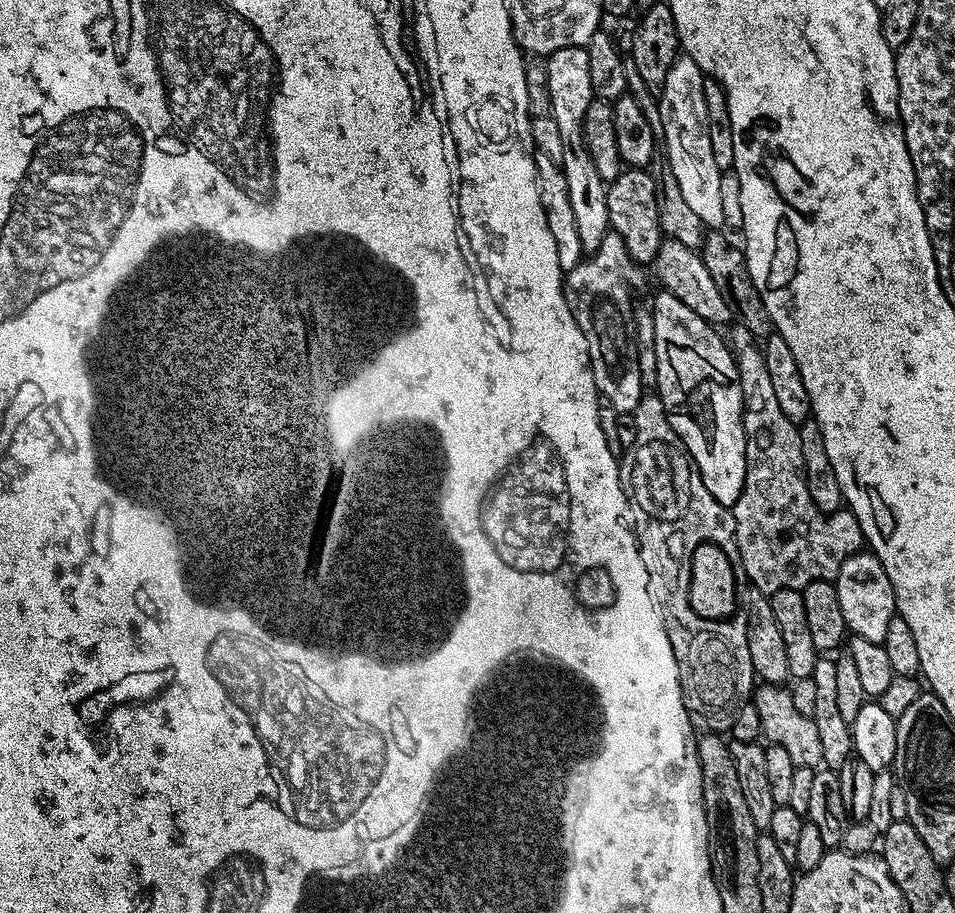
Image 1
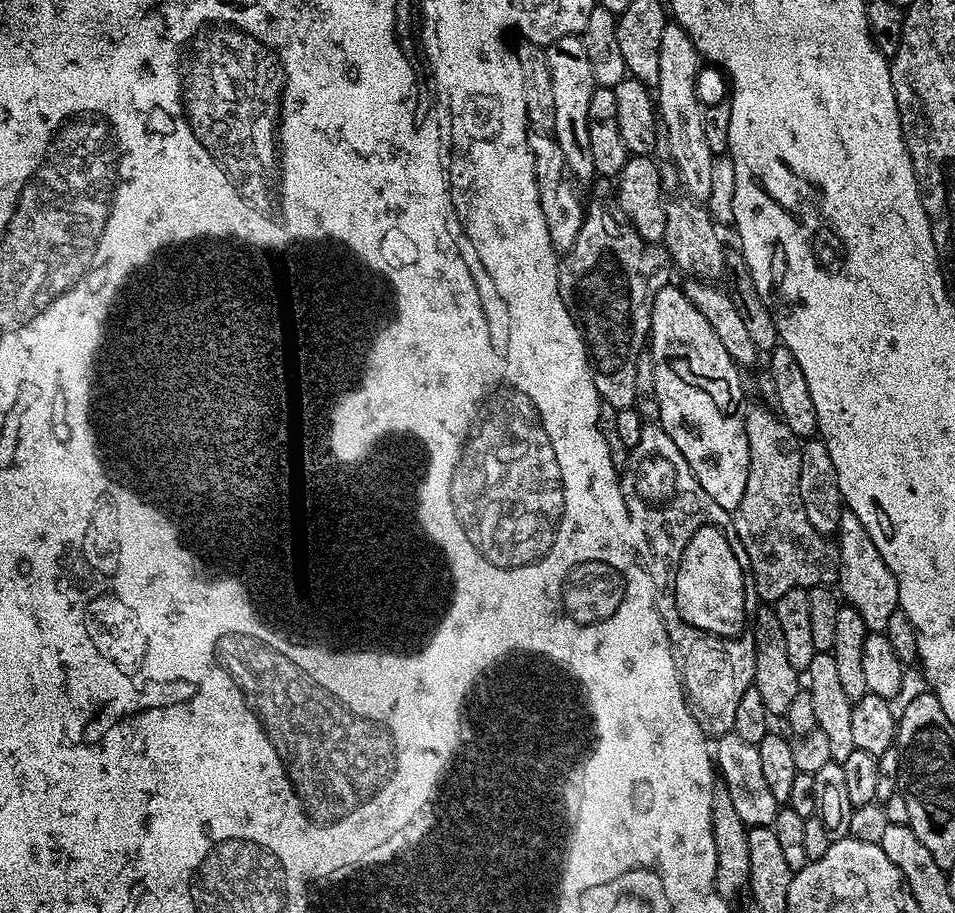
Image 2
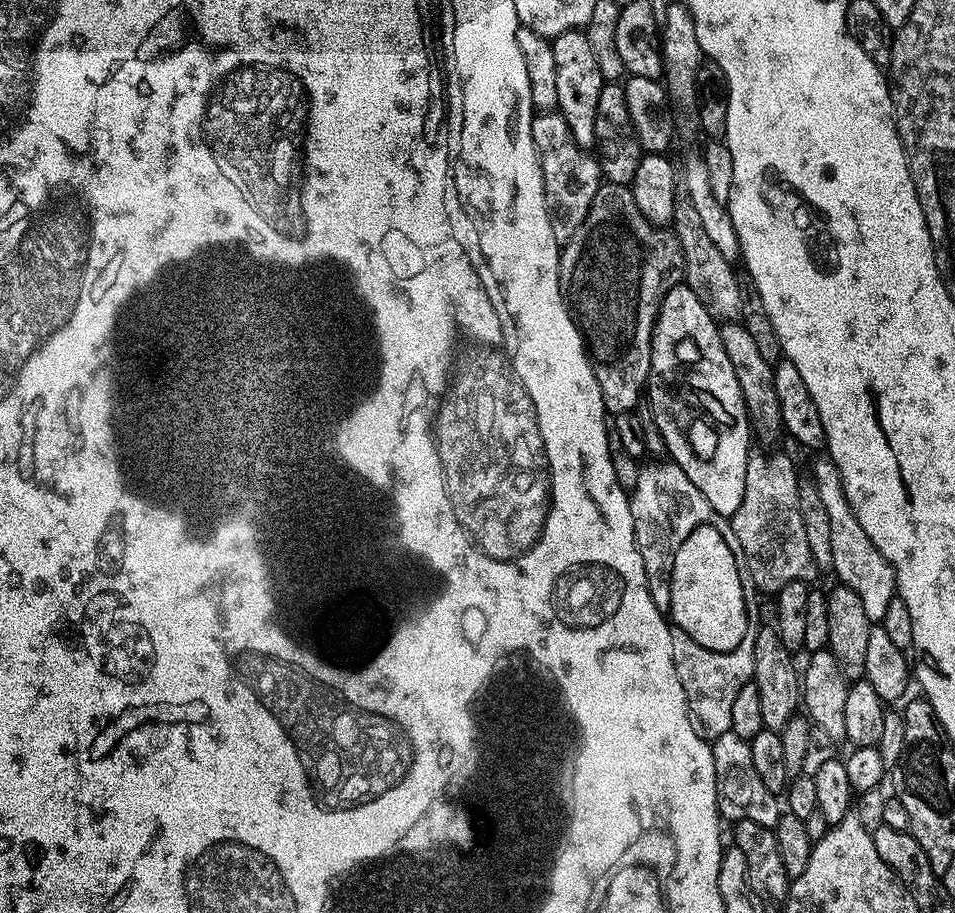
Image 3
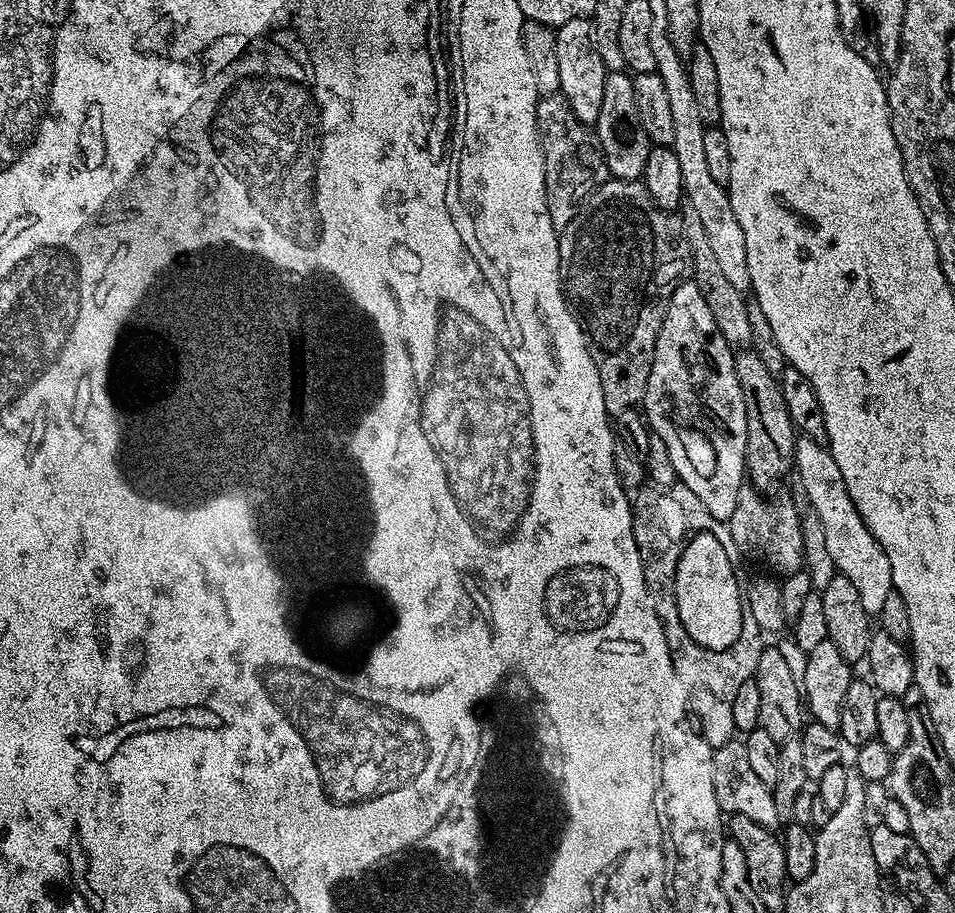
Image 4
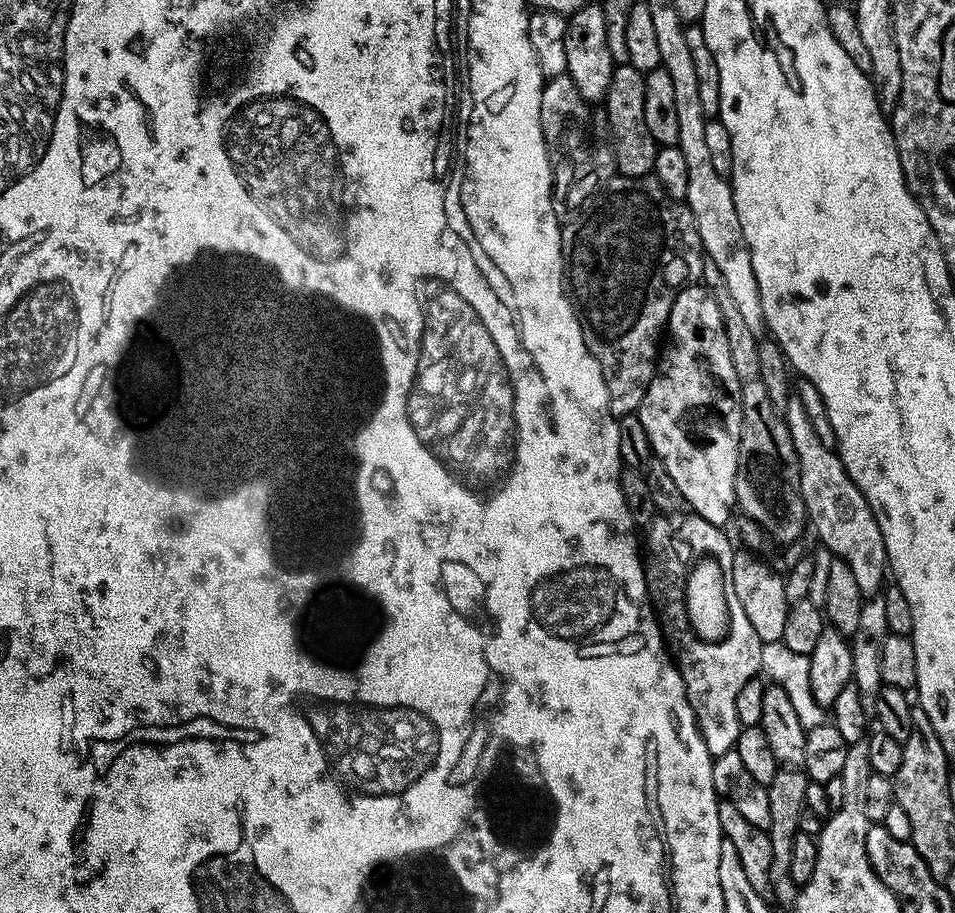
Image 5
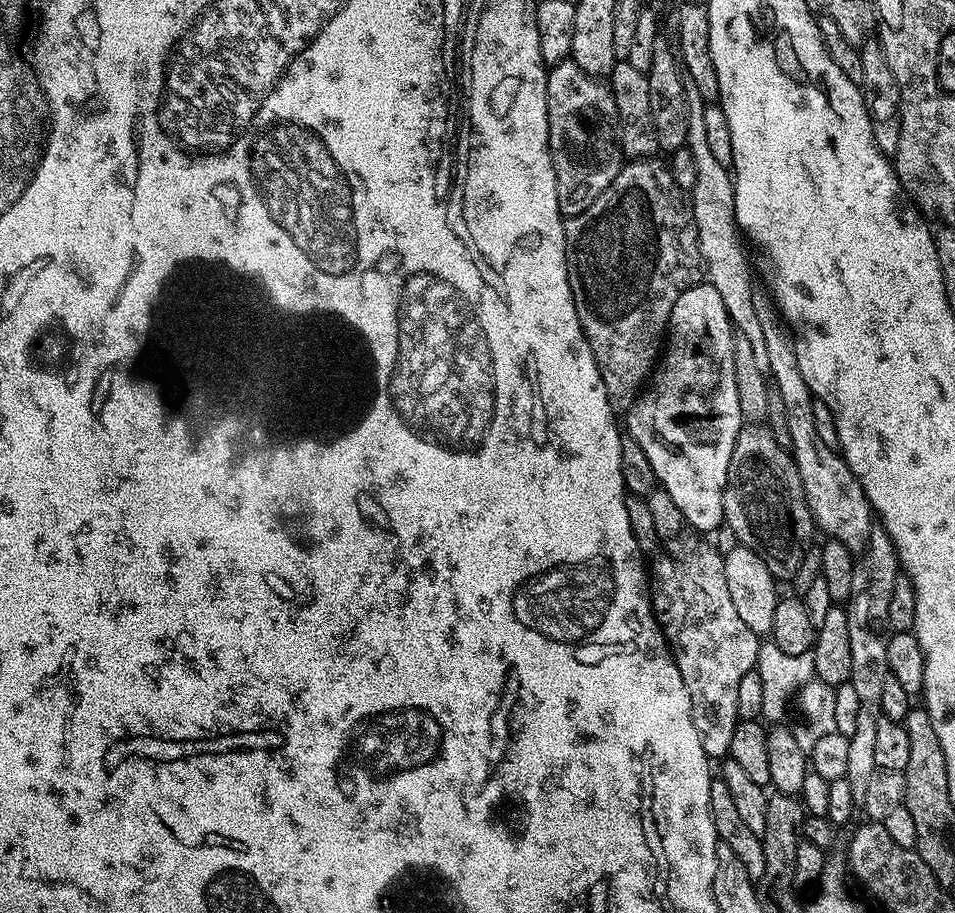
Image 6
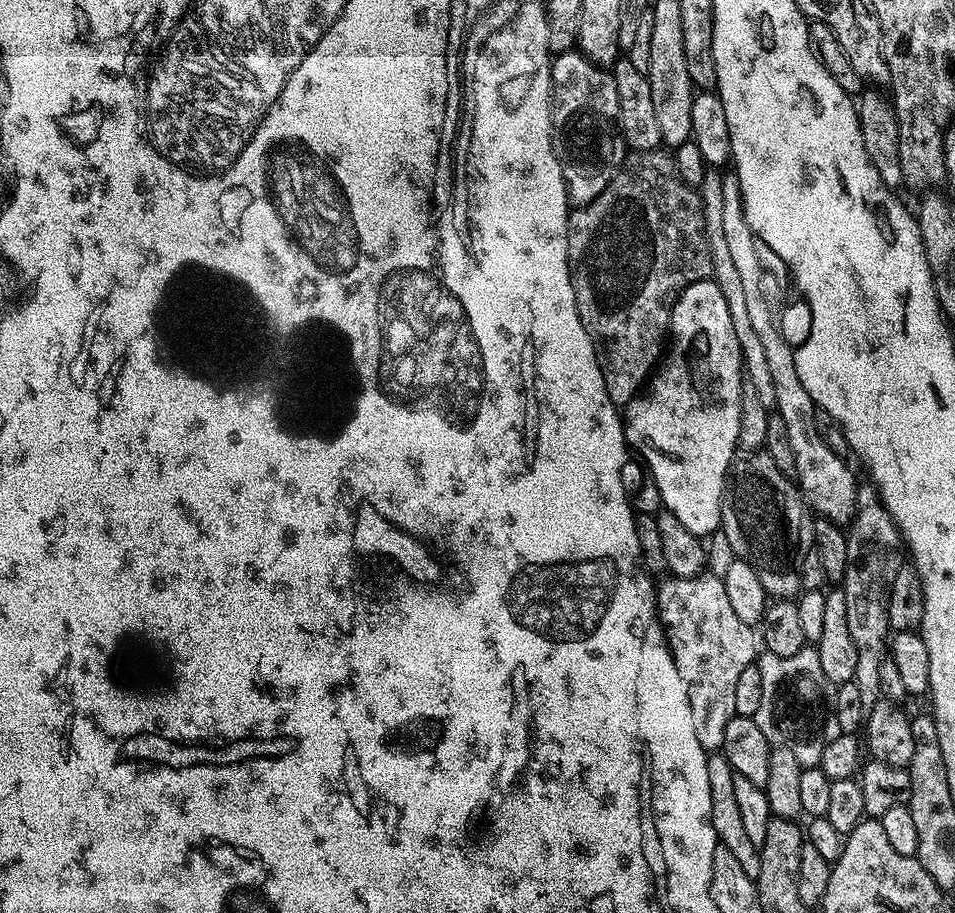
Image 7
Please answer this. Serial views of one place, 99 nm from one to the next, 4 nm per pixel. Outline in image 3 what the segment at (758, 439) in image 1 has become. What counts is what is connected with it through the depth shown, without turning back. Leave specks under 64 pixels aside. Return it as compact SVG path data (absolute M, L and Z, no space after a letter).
M749 451L742 506L730 517L730 523L742 554L746 554L743 567L747 579L752 579L758 591L775 594L790 582L812 582L818 575L800 513L796 464L786 453Z

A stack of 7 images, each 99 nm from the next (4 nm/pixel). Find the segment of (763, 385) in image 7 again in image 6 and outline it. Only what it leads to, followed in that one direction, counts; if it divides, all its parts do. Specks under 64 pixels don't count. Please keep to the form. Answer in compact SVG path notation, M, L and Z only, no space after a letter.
M690 82L685 83L684 93L688 103L688 142L686 146L690 150L690 154L694 154L694 167L698 170L698 178L694 178L694 186L690 193L690 203L698 230L698 242L700 243L700 253L704 259L706 280L707 283L714 286L714 290L718 290L718 295L722 297L722 306L726 306L735 331L750 341L750 346L753 348L755 356L758 357L758 370L767 373L766 333L762 330L762 322L758 320L758 310L755 309L757 289L752 286L752 268L748 265L747 254L744 253L745 241L742 239L742 229L736 222L734 177L729 168L722 166L722 162L718 162L718 158L714 158L714 154L706 142L706 118L704 117L706 102L702 98L702 94L698 94L698 86L694 86Z

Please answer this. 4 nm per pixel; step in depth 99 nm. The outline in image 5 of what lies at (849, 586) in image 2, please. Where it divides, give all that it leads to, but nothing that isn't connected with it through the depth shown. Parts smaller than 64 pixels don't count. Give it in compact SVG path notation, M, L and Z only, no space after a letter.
M795 398L790 400L786 411L786 419L790 430L790 438L794 442L794 450L798 454L802 502L808 511L808 524L811 531L813 528L820 535L819 543L827 548L833 557L844 560L846 566L850 566L855 580L858 581L858 590L860 592L865 594L879 593L886 584L884 576L886 580L888 555L886 554L886 546L882 538L882 530L878 526L878 522L874 518L874 514L870 510L862 490L858 490L858 486L854 486L850 474L846 474L844 463L840 460L839 455L833 449L822 446L818 434L814 431L814 426L810 426L810 417L806 414L806 410L802 408L800 400Z

